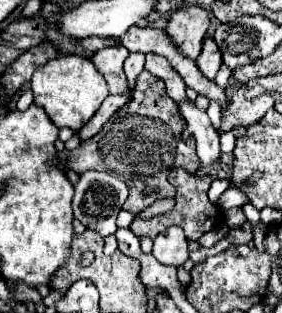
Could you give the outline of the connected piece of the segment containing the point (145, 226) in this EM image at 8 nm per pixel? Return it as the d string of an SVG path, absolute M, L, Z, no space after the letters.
M173 169L171 173L169 173L169 183L171 185L175 185L175 189L177 189L177 197L175 197L175 207L169 211L169 213L163 213L163 215L157 215L157 217L151 217L151 219L139 219L139 217L135 217L133 219L133 223L131 223L131 231L141 239L141 237L151 237L151 239L155 239L157 237L157 233L161 233L161 231L165 231L167 227L171 227L171 225L179 225L183 231L185 231L185 235L189 237L189 239L199 239L203 233L207 233L207 231L211 231L213 227L217 227L217 225L221 225L223 223L223 211L219 211L209 199L207 199L207 189L209 189L209 185L211 185L211 177L209 175L191 175L191 173L187 173L187 171L183 171L183 169Z

